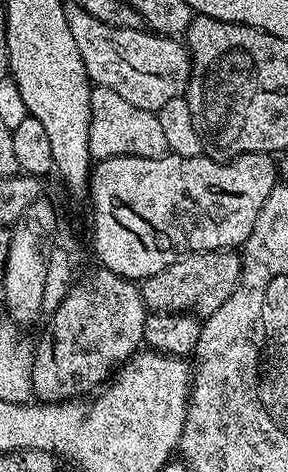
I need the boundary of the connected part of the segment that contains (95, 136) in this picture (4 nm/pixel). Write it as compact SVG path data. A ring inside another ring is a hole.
M91 89L91 121L89 122L89 150L96 161L117 158L118 156L140 156L157 158L168 155L165 133L156 113L141 110L130 102L125 102L113 90Z

